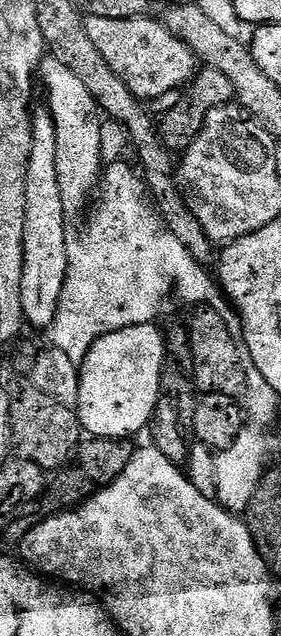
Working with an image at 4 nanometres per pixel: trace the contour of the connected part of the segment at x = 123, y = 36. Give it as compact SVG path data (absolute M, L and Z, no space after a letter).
M88 16L83 21L85 34L89 34L93 46L97 46L97 50L101 50L101 58L105 58L105 62L109 62L113 74L117 74L121 78L121 82L125 82L125 86L129 86L131 93L144 102L153 101L163 94L168 94L169 91L179 92L180 89L191 83L197 71L197 61L189 50L189 46L185 46L185 42L176 38L158 19L151 19L118 20L117 18Z

